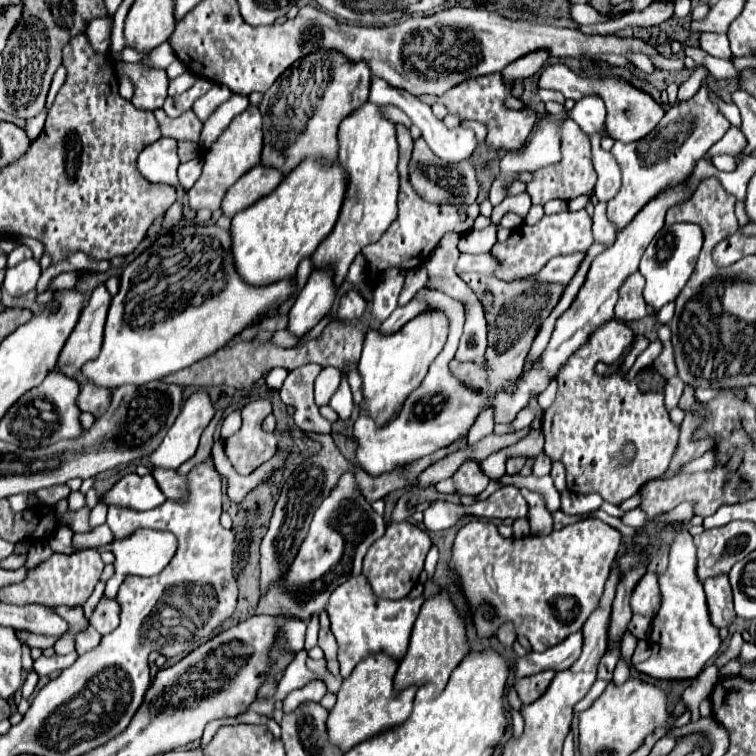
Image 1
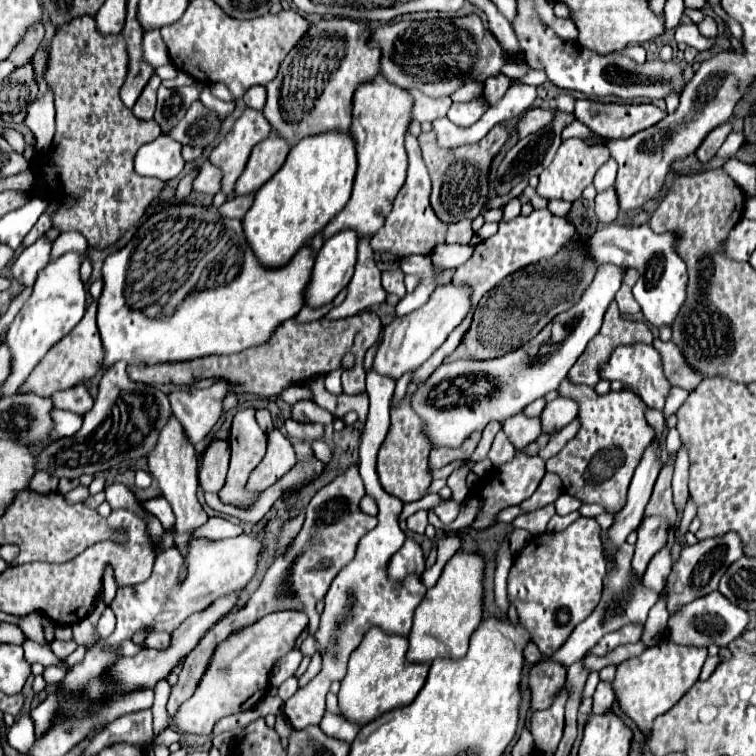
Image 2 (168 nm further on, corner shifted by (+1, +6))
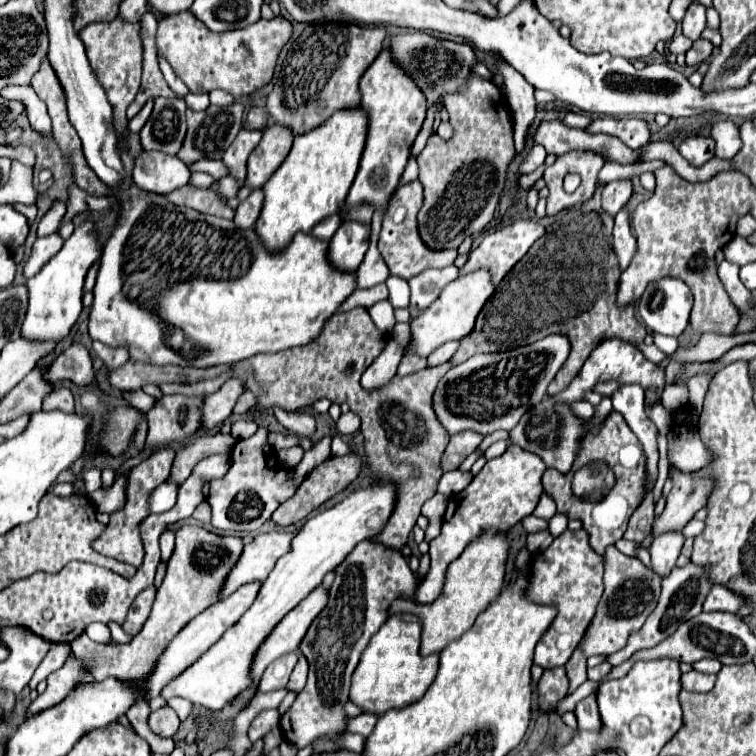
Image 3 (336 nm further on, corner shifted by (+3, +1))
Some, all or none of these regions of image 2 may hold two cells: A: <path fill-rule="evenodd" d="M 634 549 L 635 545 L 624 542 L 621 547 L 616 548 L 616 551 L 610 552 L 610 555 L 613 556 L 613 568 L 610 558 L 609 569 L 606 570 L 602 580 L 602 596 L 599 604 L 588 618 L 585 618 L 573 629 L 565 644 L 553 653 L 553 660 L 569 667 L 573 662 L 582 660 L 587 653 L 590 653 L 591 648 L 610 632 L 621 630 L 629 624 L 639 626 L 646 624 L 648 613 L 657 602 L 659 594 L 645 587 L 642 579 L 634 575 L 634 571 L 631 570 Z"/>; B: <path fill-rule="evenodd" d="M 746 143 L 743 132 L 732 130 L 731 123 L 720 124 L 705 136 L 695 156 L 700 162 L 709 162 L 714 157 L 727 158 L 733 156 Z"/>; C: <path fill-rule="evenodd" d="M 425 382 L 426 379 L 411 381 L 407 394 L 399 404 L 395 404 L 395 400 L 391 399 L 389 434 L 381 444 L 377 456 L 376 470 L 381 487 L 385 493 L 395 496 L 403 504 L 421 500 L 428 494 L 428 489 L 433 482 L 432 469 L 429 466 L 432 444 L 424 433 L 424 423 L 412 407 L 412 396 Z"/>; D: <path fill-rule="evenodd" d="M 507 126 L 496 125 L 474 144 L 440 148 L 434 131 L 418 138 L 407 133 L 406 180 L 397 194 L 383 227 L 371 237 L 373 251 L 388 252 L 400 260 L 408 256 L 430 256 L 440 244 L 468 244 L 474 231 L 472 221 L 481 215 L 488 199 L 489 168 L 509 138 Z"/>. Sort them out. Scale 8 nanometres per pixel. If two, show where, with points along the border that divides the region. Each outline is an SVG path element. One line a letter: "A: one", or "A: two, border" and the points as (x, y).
A: one
B: two, border (732, 130), (719, 146), (715, 154), (716, 156)
C: one
D: two, border (418, 138), (429, 175), (430, 207), (445, 223), (472, 220)

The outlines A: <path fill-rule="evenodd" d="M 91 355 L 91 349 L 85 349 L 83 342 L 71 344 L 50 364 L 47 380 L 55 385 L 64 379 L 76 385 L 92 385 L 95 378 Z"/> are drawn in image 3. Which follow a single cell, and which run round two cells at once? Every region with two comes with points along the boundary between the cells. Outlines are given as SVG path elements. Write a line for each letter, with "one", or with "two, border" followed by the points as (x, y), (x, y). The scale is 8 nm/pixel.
A: one

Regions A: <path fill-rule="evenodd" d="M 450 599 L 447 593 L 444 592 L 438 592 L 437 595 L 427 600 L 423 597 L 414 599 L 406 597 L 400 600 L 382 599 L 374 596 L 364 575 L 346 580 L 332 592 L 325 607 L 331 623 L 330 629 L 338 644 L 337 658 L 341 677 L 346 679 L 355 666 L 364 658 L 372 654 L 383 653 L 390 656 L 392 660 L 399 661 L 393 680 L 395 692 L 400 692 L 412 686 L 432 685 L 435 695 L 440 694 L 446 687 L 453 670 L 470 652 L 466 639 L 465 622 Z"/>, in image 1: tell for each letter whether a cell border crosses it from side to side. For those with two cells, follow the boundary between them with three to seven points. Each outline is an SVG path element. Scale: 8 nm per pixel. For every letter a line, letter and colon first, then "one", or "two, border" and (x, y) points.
A: two, border (425, 600), (421, 604), (413, 623), (405, 653), (399, 661)

